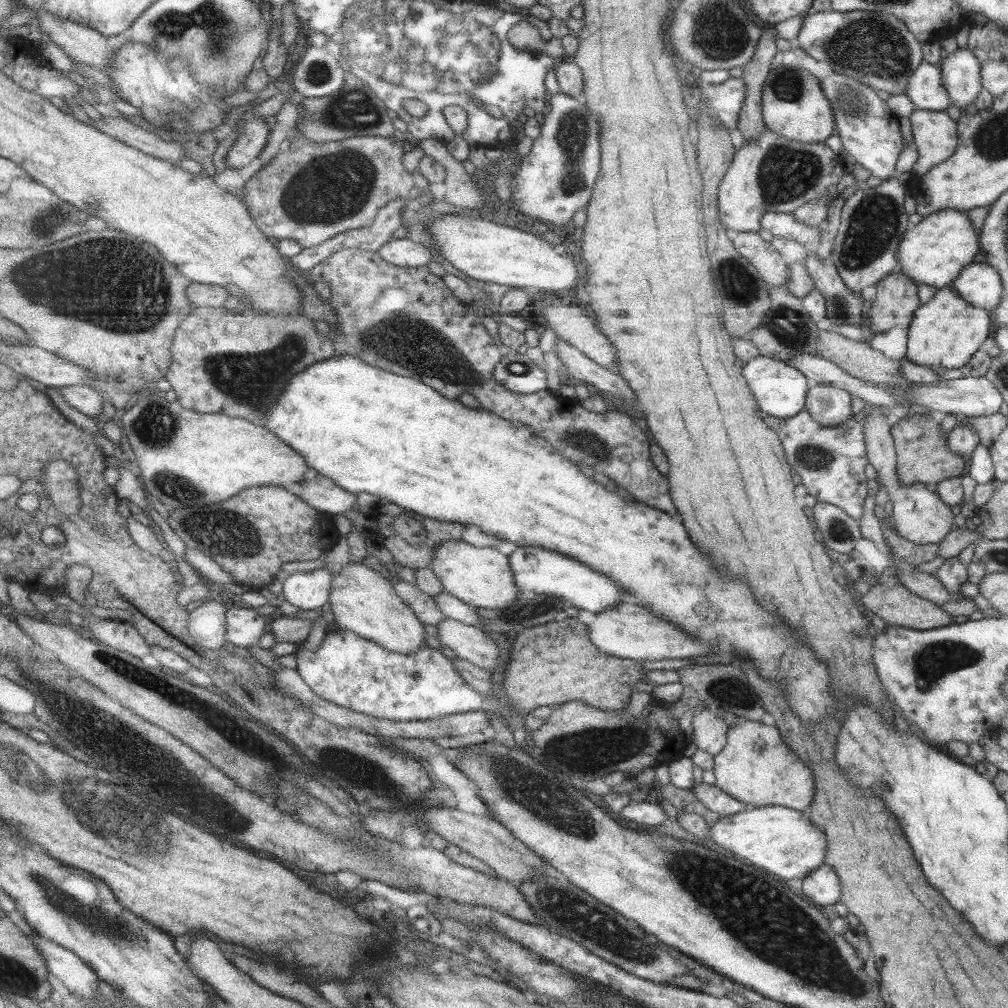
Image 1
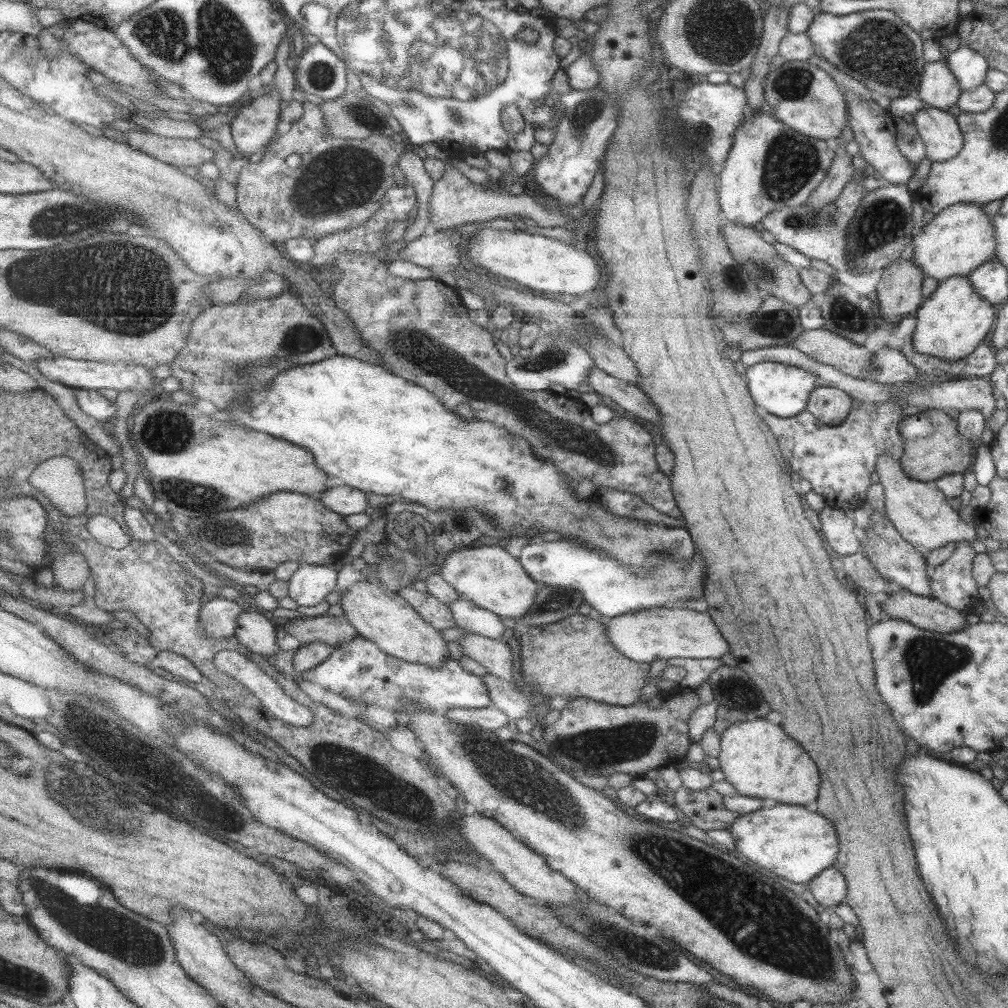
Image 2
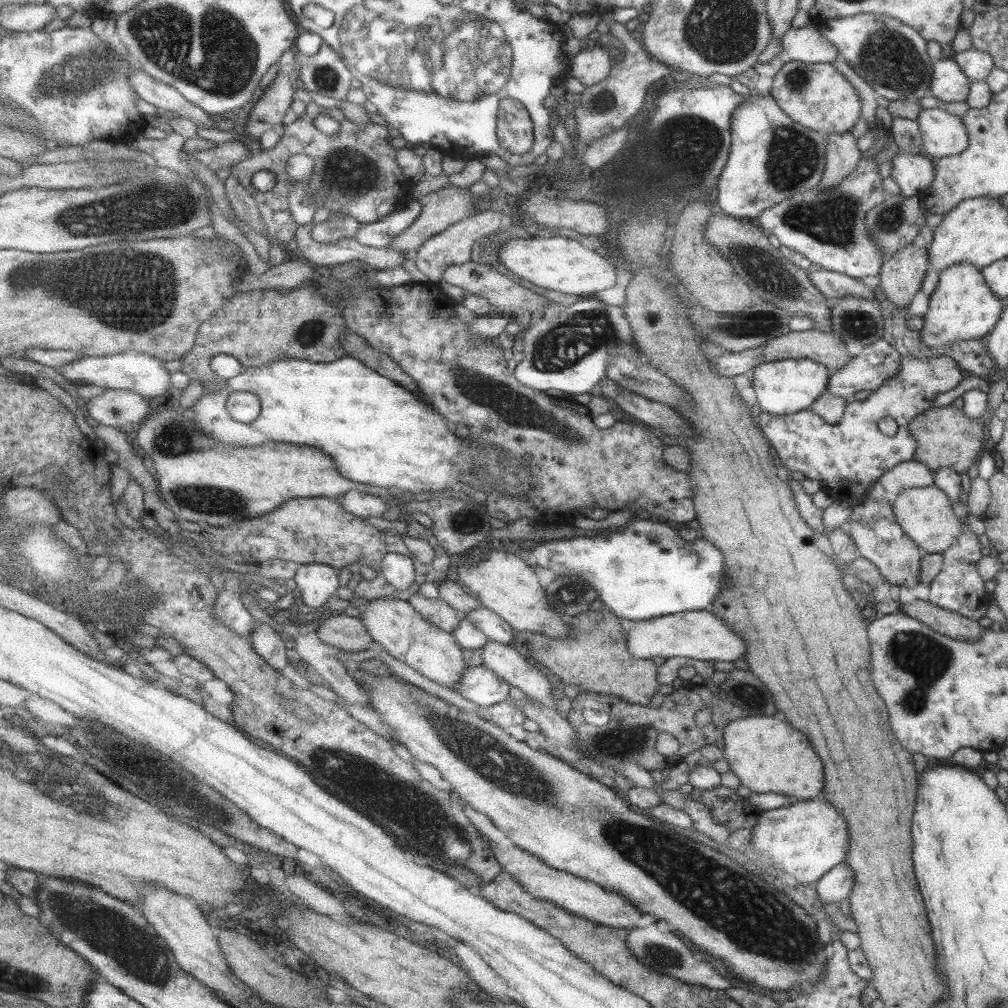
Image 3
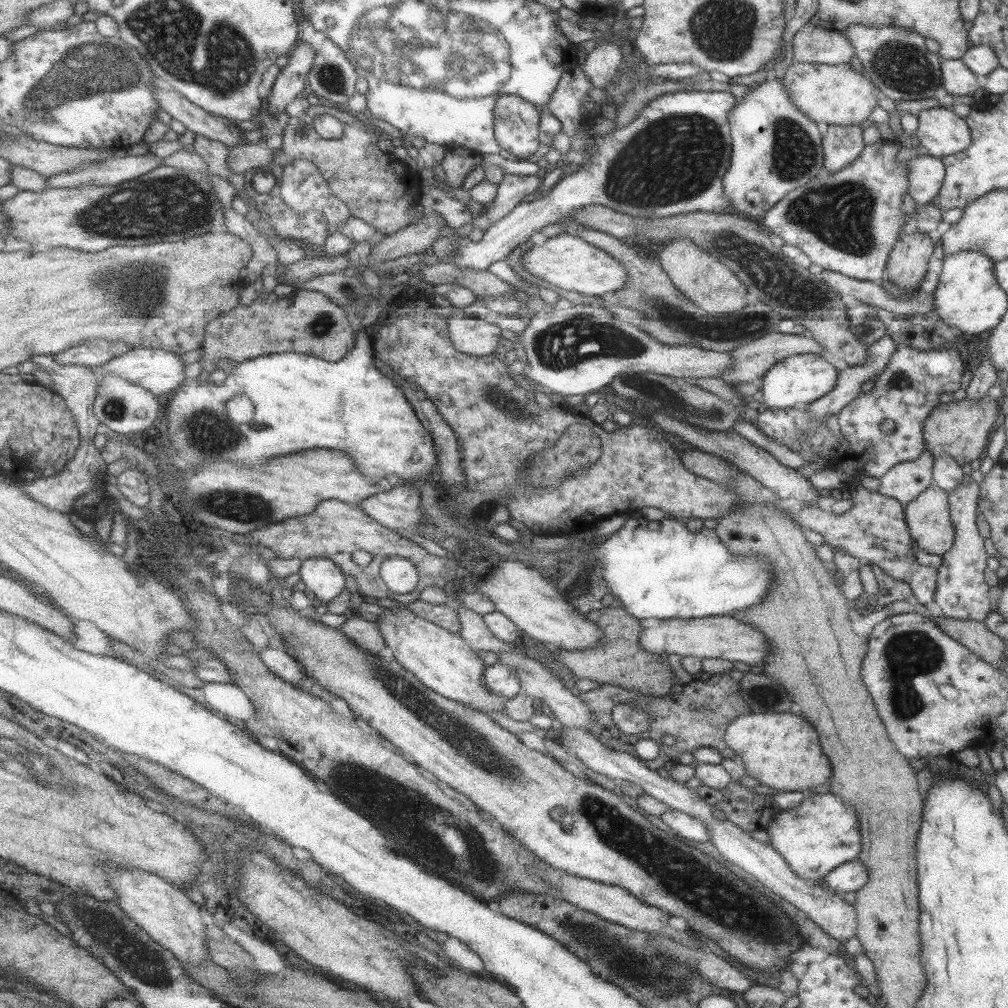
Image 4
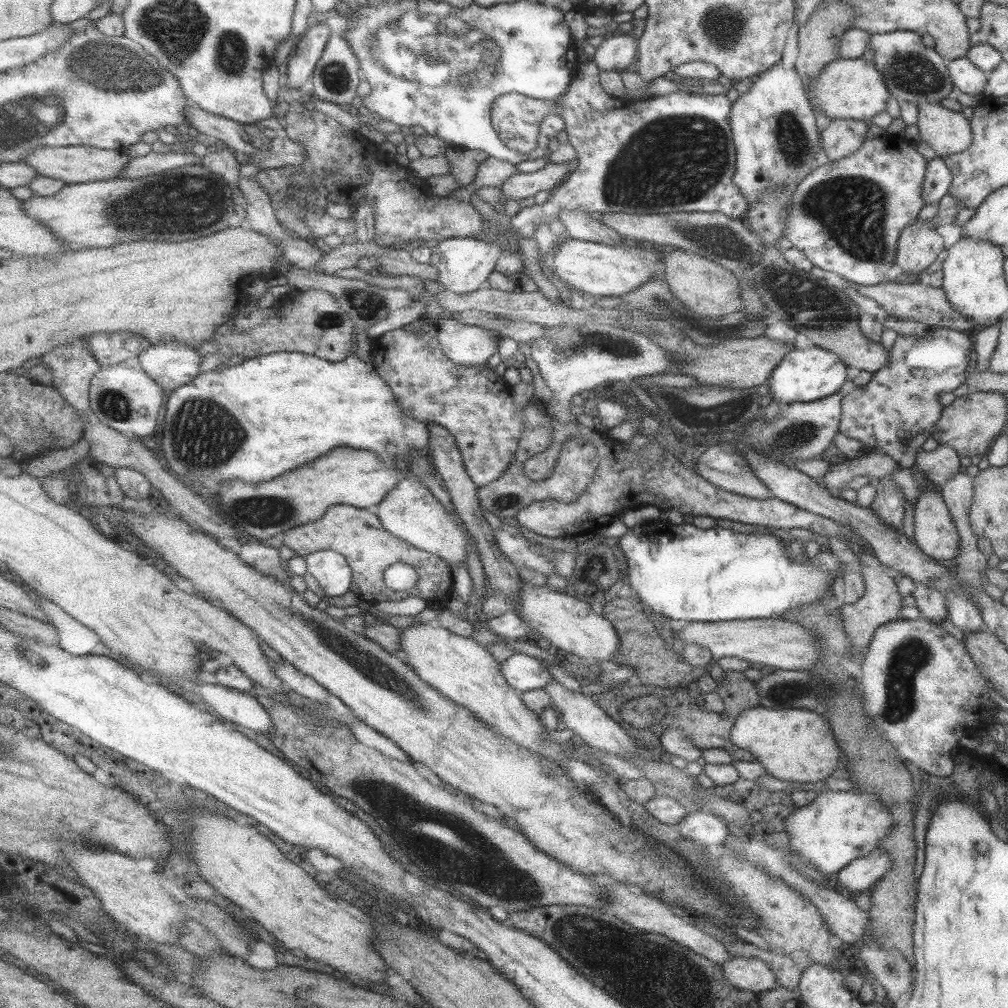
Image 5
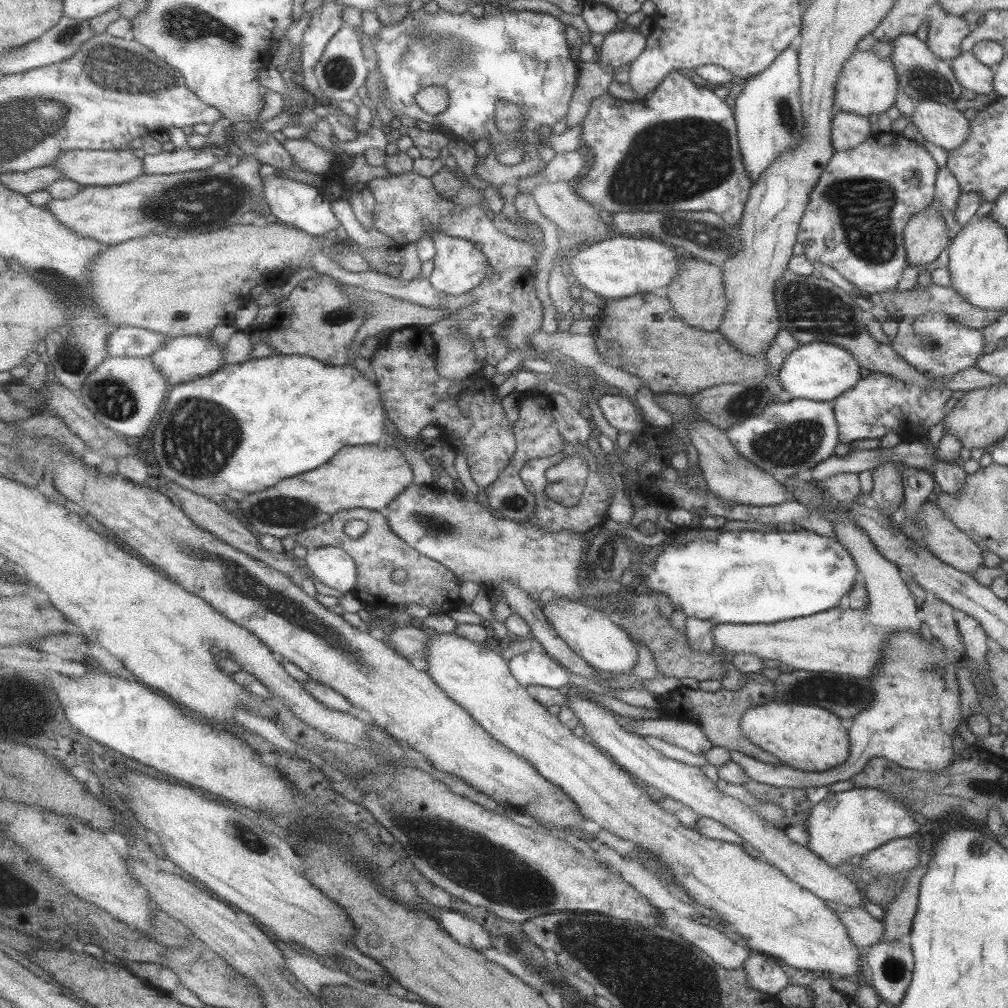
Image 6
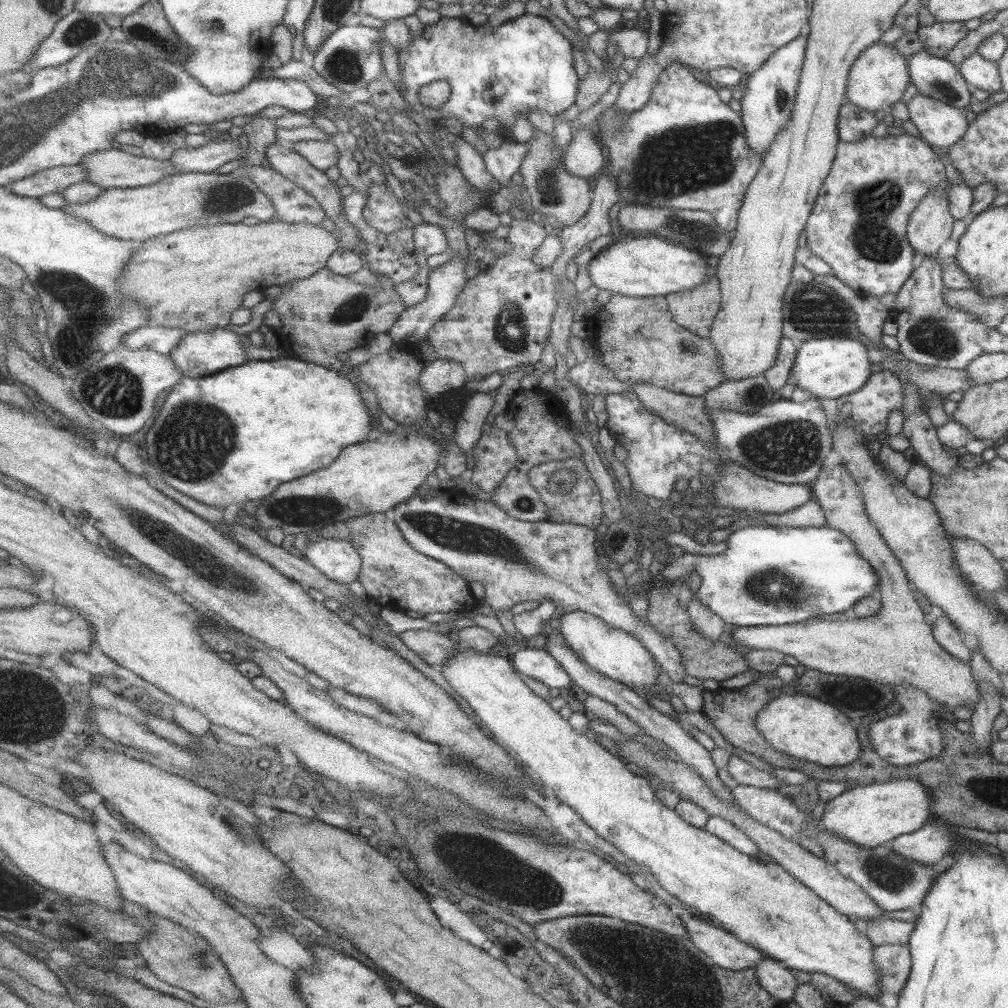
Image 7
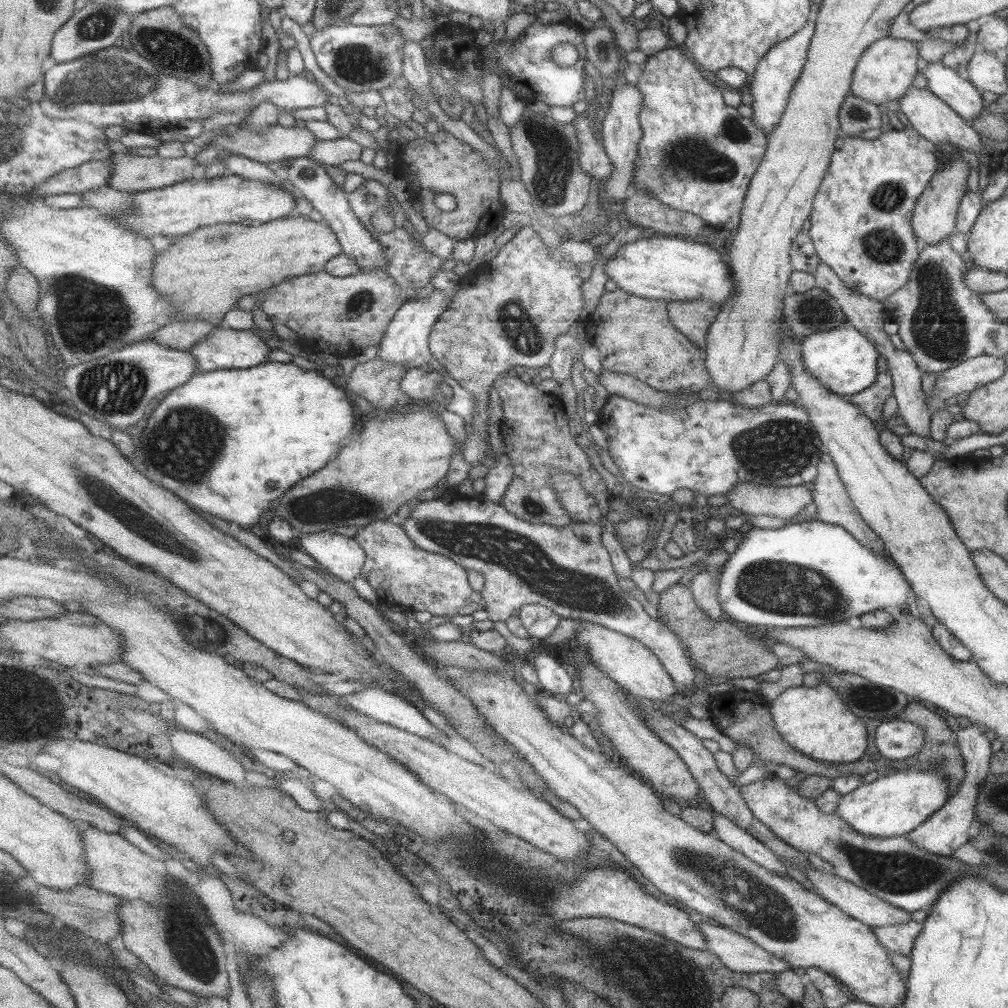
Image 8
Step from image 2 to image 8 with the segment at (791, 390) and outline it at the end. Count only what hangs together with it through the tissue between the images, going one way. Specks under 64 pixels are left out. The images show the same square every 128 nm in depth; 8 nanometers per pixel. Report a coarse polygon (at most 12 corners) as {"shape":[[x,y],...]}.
{"shape":[[848,320],[806,336],[805,369],[834,394],[878,376],[875,344]]}

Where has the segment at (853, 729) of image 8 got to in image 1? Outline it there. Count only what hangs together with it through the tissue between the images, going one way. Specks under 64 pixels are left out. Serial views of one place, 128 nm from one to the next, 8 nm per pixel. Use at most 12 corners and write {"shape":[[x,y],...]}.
{"shape":[[730,726],[715,785],[804,811],[815,778],[778,727]]}

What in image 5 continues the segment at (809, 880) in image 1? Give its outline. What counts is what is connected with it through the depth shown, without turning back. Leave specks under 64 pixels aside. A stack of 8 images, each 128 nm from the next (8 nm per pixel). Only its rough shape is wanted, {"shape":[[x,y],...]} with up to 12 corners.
{"shape":[[878,847],[836,876],[842,888],[864,892],[890,867]]}

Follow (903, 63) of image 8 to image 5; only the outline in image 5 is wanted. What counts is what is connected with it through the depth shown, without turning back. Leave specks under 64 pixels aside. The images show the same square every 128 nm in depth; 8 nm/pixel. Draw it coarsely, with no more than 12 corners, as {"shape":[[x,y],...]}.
{"shape":[[838,59],[805,86],[816,116],[866,121],[891,95],[874,62]]}

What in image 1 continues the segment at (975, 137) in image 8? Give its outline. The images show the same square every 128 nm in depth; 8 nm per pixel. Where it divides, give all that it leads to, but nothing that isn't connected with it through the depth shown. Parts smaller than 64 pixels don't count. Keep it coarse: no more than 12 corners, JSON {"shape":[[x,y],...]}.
{"shape":[[917,109],[912,121],[917,161],[926,174],[957,148],[957,122],[946,111]]}

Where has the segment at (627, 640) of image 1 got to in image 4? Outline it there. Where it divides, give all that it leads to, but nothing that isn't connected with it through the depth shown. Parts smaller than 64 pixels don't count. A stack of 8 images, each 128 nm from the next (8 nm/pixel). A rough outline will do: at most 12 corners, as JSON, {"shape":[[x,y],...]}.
{"shape":[[732,615],[662,619],[643,628],[654,654],[724,658],[752,666],[765,636]]}

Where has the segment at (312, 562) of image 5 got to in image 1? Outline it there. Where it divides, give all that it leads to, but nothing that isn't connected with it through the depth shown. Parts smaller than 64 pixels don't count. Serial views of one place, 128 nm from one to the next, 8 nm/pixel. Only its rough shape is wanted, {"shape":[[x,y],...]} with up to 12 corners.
{"shape":[[293,574],[285,597],[301,610],[331,603],[335,574]]}

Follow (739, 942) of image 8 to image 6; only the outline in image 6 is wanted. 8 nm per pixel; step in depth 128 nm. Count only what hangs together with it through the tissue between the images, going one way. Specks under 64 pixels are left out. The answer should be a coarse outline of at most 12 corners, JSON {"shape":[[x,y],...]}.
{"shape":[[660,911],[659,925],[682,935],[722,968],[752,954],[721,930]]}

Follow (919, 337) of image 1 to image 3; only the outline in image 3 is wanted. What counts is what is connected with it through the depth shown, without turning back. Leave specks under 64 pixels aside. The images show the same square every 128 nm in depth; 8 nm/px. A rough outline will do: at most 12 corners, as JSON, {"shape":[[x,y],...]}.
{"shape":[[981,268],[940,271],[920,332],[928,348],[986,338],[1005,300]]}

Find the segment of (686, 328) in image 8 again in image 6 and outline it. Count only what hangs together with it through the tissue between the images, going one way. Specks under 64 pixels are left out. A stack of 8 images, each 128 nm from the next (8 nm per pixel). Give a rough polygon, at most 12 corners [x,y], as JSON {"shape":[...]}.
{"shape":[[684,254],[667,286],[690,327],[718,331],[723,268]]}

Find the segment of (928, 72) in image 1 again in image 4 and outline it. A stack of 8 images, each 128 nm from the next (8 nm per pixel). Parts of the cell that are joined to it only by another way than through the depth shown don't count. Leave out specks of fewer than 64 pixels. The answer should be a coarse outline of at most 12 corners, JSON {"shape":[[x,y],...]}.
{"shape":[[942,59],[948,95],[973,96],[984,80],[961,59]]}

